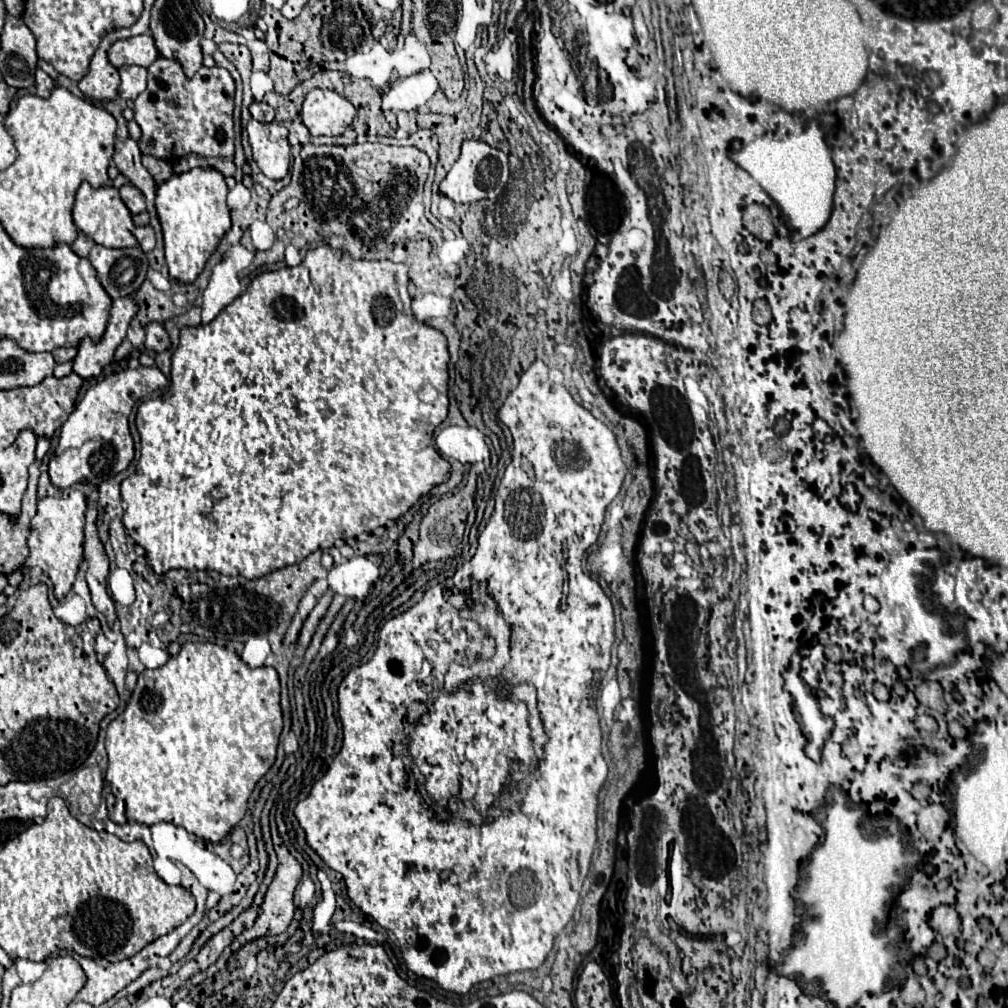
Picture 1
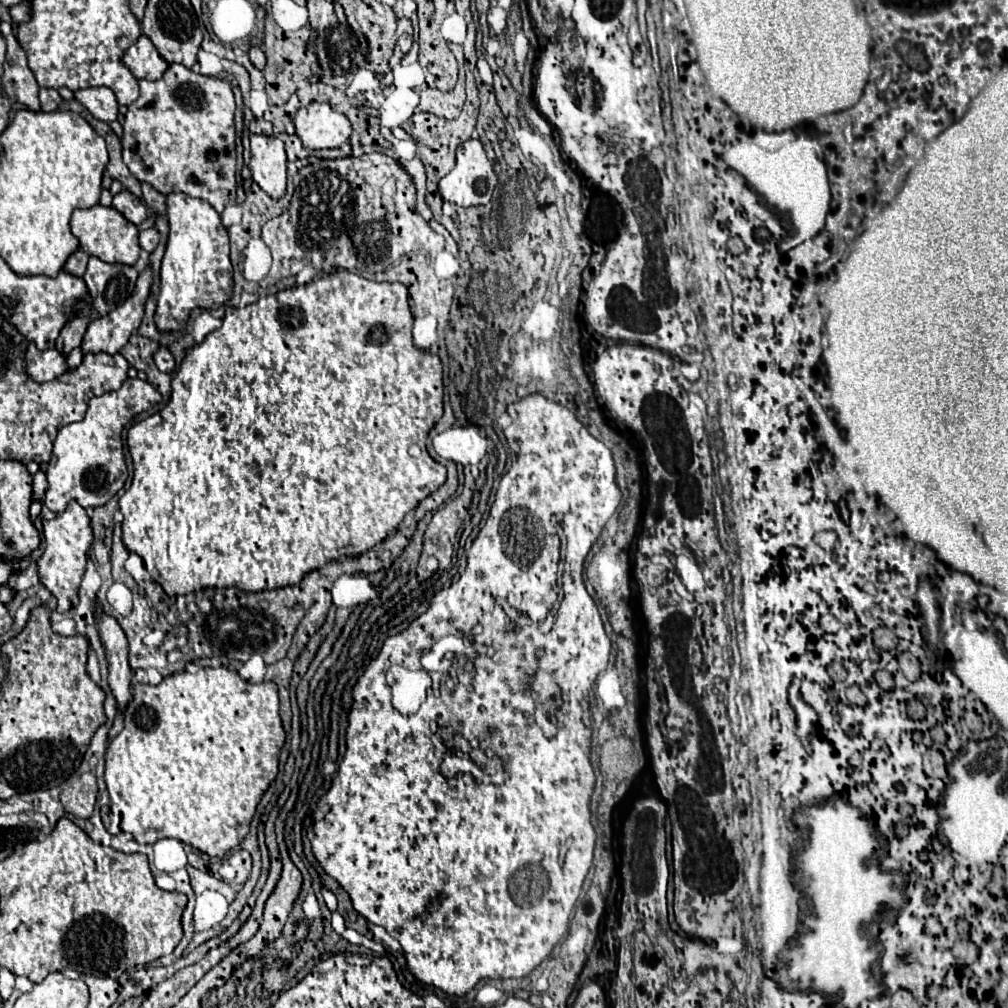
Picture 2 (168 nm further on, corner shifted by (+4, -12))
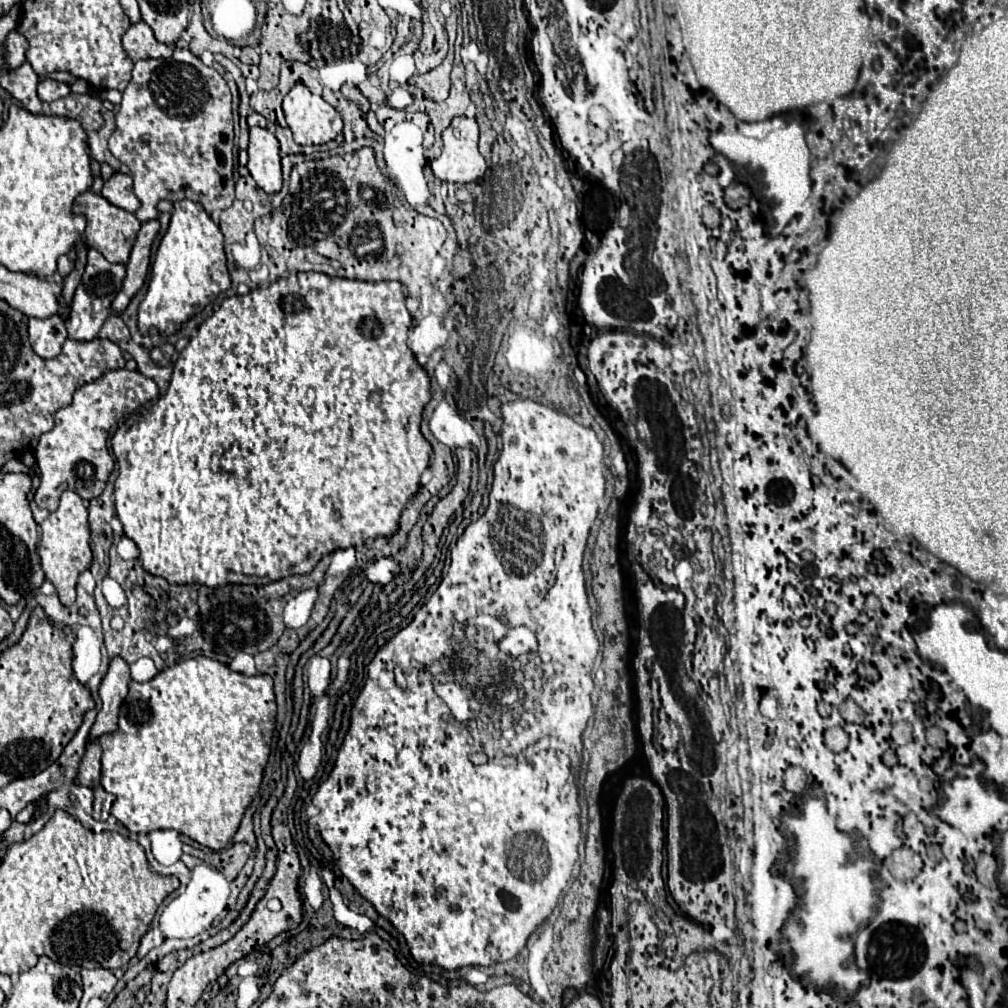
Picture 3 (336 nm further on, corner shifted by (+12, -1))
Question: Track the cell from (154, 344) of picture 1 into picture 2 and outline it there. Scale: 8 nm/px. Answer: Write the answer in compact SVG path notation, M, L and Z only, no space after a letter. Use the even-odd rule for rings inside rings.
M160 346L156 350L154 362L156 362L158 370L162 370L162 372L172 372L174 370L174 358L172 358L172 354L170 354L170 350L166 346Z

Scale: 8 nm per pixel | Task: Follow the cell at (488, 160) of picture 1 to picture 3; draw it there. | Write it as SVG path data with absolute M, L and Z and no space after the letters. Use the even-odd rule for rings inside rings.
M454 117L450 127L442 133L442 141L444 141L442 155L432 161L432 171L438 179L452 181L452 183L470 183L470 181L476 181L478 177L484 175L486 161L478 151L478 125L476 125L476 119Z

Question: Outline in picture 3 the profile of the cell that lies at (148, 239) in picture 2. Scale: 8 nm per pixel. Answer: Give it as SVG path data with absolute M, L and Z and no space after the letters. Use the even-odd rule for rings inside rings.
M176 49L174 61L184 65L166 65L164 79L158 81L158 65L138 61L132 71L130 85L124 89L120 111L116 113L116 131L110 137L110 151L116 159L130 167L134 177L134 193L140 199L142 207L136 211L136 217L144 223L158 217L158 201L182 201L184 197L200 203L206 213L224 211L234 203L234 175L232 175L232 97L224 77L214 69L206 67L196 55L188 49Z

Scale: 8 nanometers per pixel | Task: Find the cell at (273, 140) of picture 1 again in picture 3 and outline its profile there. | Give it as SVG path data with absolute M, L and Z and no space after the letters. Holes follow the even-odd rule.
M252 127L248 155L248 171L256 185L266 193L278 193L282 189L282 169L278 157L278 139L274 133L262 127Z

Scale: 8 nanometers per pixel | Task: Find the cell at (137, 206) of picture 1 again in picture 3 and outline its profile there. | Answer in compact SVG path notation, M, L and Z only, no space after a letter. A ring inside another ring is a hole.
M114 173L102 187L102 195L116 207L122 207L130 213L138 211L140 207L140 201L138 197L134 195L134 189L132 189L132 177L130 175L124 175L124 173Z

